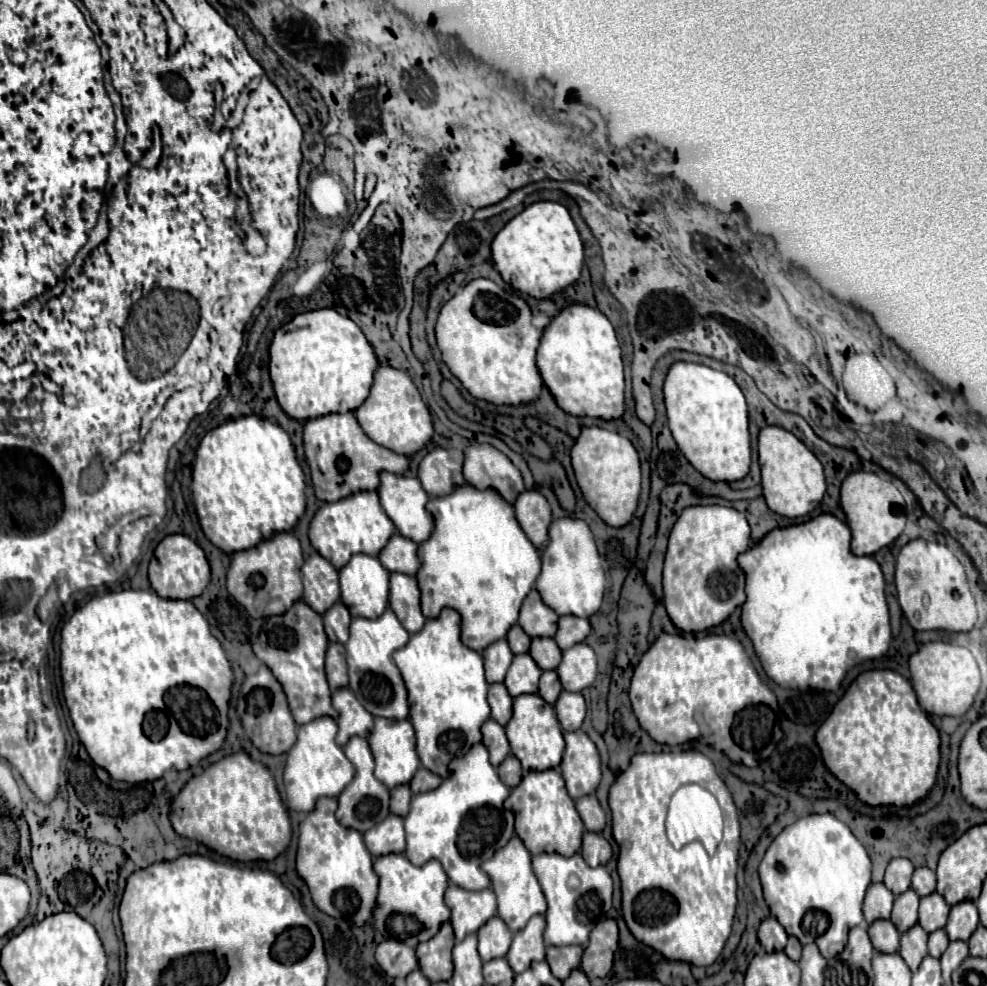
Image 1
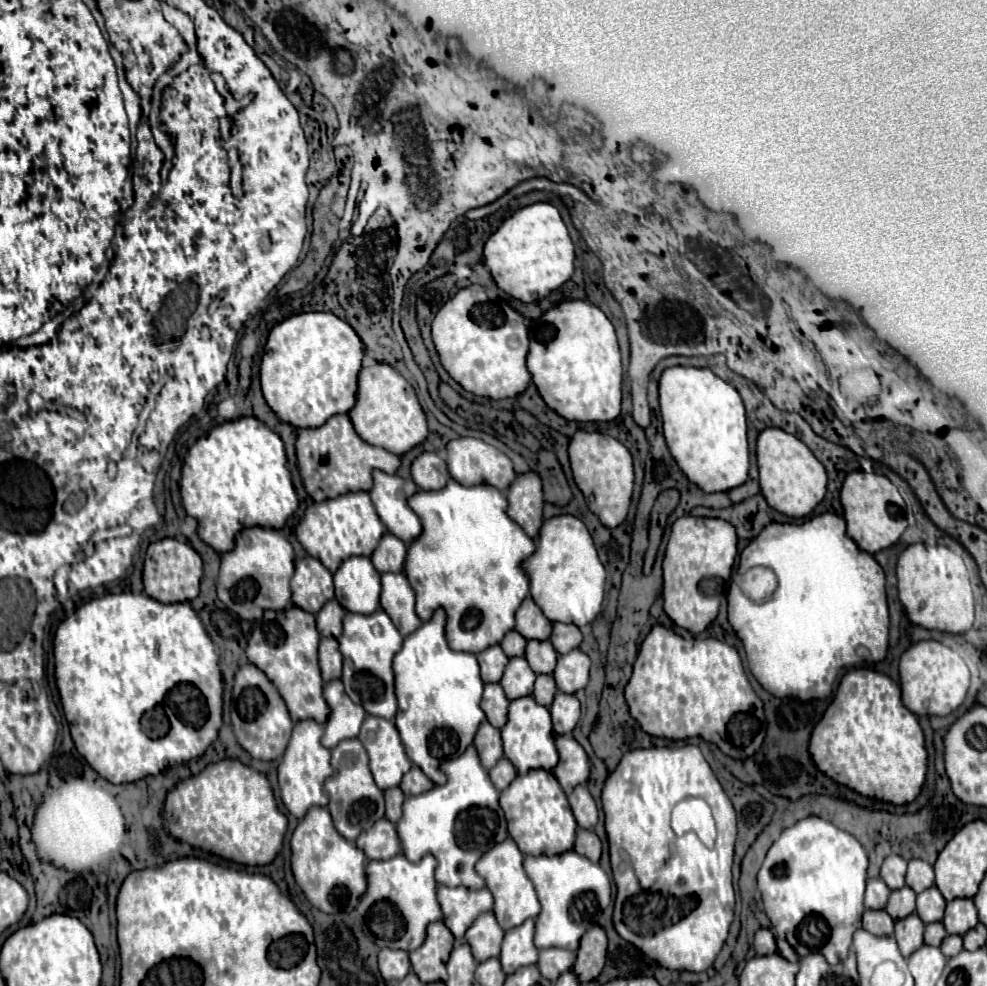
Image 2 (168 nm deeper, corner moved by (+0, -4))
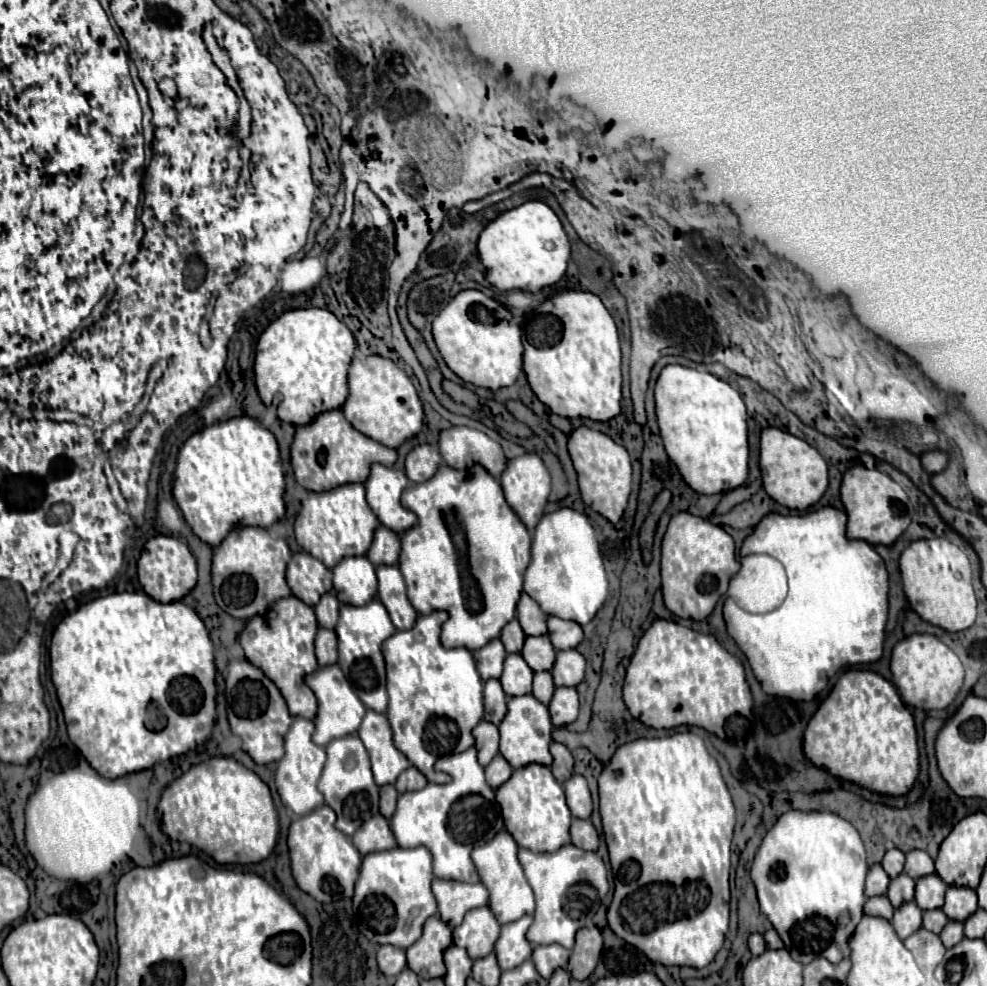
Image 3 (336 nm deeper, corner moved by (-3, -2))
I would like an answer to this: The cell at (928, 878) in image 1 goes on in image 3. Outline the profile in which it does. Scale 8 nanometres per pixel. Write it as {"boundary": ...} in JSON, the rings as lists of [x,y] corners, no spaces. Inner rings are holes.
{"boundary":[[[913,849],[905,855],[905,869],[903,869],[909,877],[913,879],[919,879],[919,877],[925,877],[925,875],[931,875],[935,873],[935,867],[933,867],[933,859],[921,851],[921,849]]]}

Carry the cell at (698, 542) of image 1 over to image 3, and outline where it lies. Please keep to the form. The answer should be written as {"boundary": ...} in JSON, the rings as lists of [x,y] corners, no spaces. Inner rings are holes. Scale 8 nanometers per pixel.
{"boundary":[[[677,513],[671,517],[661,545],[661,589],[669,611],[683,619],[705,619],[727,591],[737,571],[735,543],[729,533],[691,513]]]}

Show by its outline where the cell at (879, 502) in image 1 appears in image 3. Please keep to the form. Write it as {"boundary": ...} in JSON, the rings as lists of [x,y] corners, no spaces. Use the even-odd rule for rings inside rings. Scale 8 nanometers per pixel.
{"boundary":[[[863,465],[851,467],[841,481],[841,501],[847,509],[847,537],[863,539],[871,545],[891,545],[911,523],[907,515],[907,495],[887,473],[867,469]]]}

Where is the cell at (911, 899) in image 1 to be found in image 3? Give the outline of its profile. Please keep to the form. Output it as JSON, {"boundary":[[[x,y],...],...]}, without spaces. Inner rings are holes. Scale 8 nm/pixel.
{"boundary":[[[901,873],[899,877],[891,879],[887,889],[887,899],[893,907],[899,907],[907,901],[913,901],[915,897],[915,879],[911,879],[907,873]]]}

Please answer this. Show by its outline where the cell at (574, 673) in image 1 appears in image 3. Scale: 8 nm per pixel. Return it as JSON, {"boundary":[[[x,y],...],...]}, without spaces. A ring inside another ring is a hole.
{"boundary":[[[577,649],[557,651],[557,659],[551,673],[553,673],[553,683],[557,687],[565,687],[565,685],[577,687],[583,681],[585,659]]]}

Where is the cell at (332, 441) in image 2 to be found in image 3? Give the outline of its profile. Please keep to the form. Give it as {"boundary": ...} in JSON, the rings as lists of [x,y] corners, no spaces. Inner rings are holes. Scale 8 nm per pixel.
{"boundary":[[[341,409],[323,411],[311,423],[297,427],[291,443],[291,467],[295,473],[295,481],[307,491],[331,489],[331,485],[343,485],[343,481],[365,483],[371,463],[393,467],[395,461],[395,449],[389,449],[387,445],[377,443],[353,429],[351,423],[343,417]]]}

